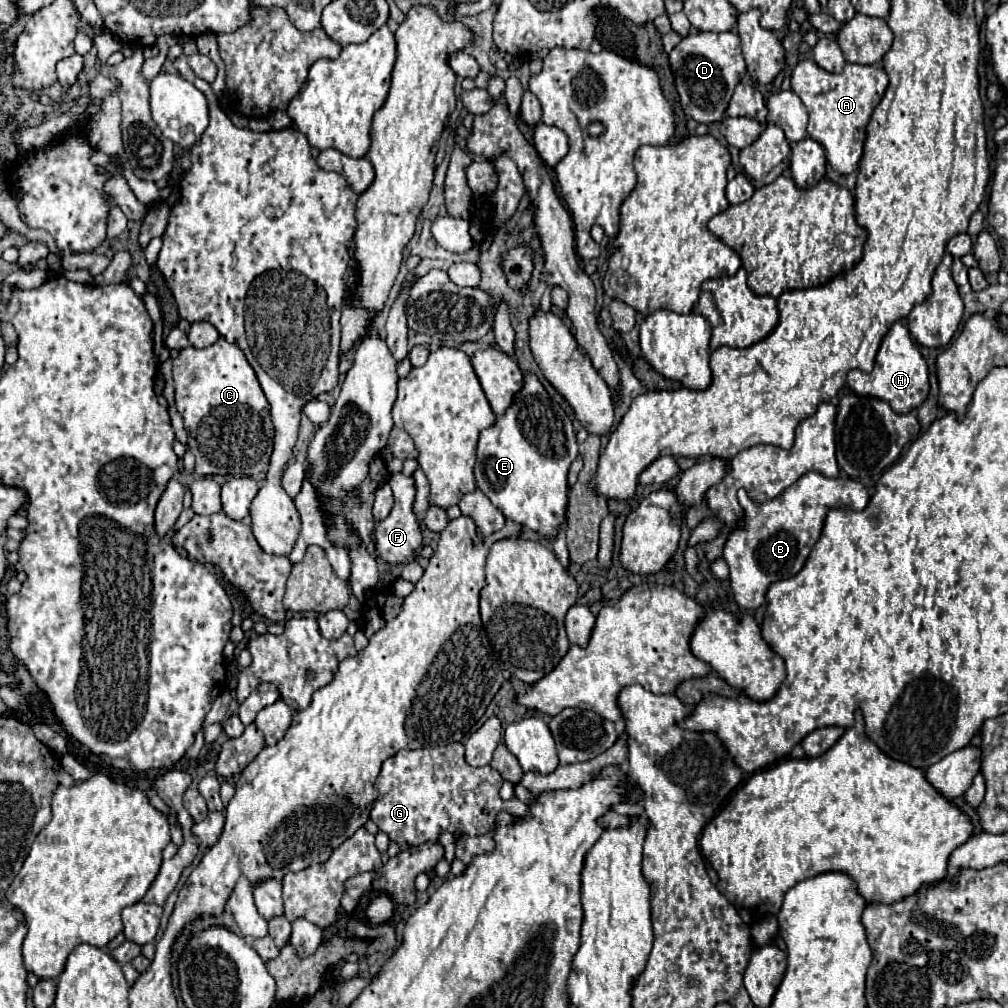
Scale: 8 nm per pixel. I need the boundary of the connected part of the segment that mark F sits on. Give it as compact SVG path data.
M394 473L388 483L394 491L394 507L392 507L390 515L386 519L382 519L376 527L376 555L388 567L394 567L394 565L410 563L414 559L414 551L422 547L422 527L414 513L414 497L416 497L414 479L404 477L402 473Z

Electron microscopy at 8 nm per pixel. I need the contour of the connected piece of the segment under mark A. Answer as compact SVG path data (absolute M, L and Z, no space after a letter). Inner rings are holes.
M804 59L792 69L790 83L792 91L802 99L808 109L808 135L824 147L826 159L832 169L844 175L856 171L866 137L866 125L888 87L886 71L876 65L846 63L842 73L828 73L818 67L816 61Z

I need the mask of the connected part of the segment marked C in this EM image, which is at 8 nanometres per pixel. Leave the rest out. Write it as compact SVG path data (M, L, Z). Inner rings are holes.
M220 337L214 345L196 349L188 345L174 357L174 405L184 419L188 431L188 447L196 455L198 475L246 475L256 477L268 469L272 455L274 427L270 421L270 405L258 383L258 377L246 361L242 349Z

